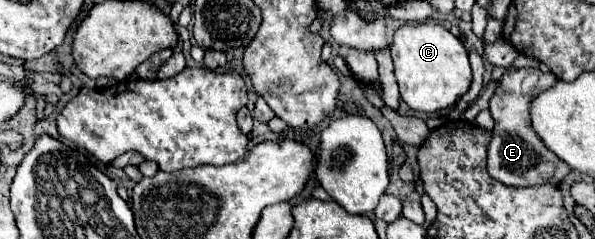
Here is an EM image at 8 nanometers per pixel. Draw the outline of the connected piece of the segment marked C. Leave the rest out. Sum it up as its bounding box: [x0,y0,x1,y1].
[390,24,472,114]

